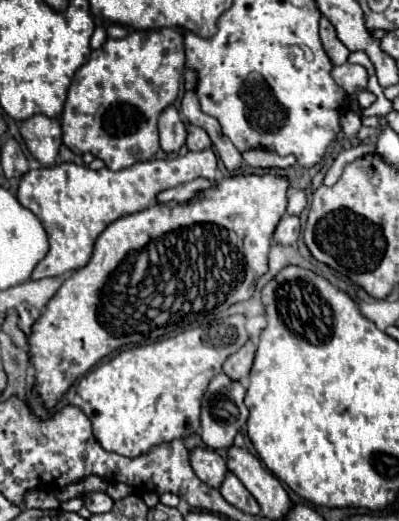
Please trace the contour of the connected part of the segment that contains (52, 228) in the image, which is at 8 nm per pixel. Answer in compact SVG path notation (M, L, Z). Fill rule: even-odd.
M213 149L187 151L187 155L179 155L173 161L151 159L121 171L111 171L107 167L93 171L75 163L61 163L53 167L41 167L37 171L27 171L21 177L17 199L23 207L39 217L49 237L49 253L37 263L35 271L31 273L31 281L61 277L69 271L85 267L91 259L93 243L105 231L105 227L109 227L109 223L147 209L155 203L155 195L163 189L189 183L197 177L215 181L215 175L217 157Z

